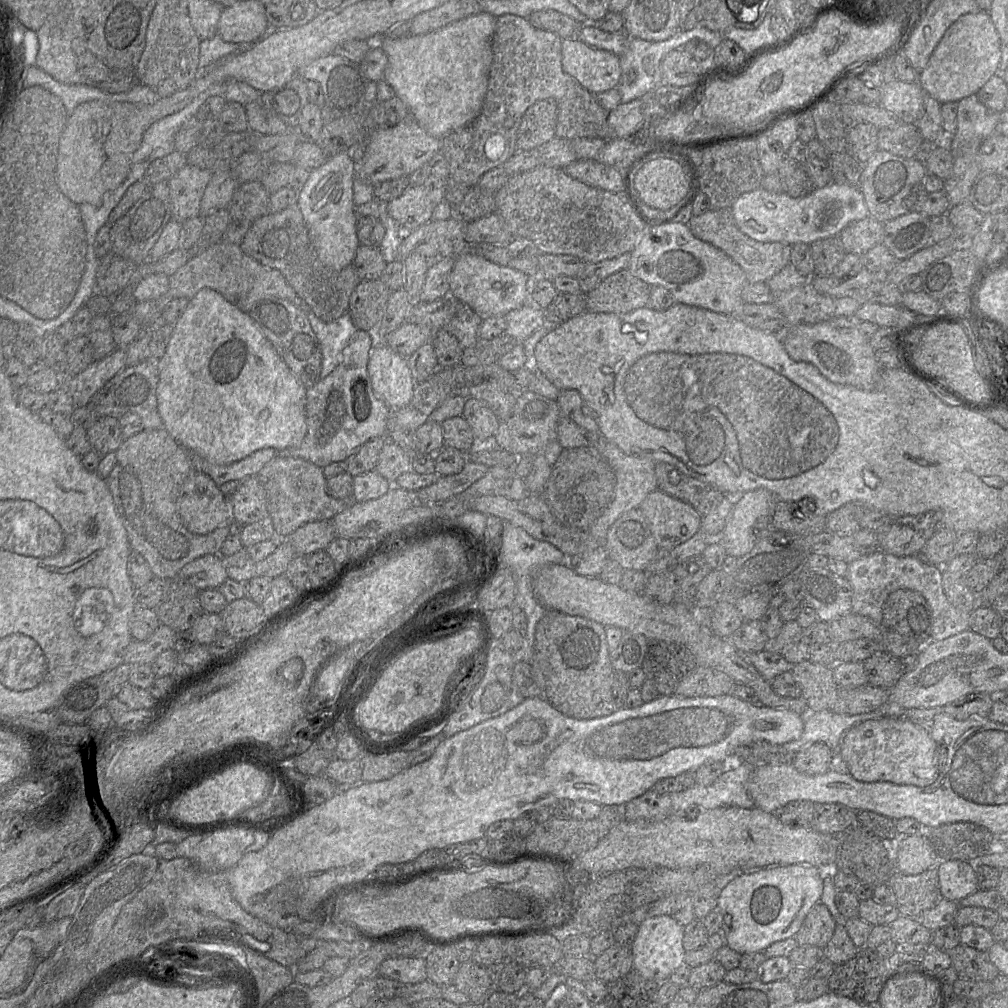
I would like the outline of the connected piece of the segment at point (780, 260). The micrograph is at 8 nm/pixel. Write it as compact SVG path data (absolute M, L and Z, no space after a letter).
M730 208L692 216L687 225L697 238L717 247L735 261L745 272L748 283L766 282L790 263L791 245L750 238L738 228Z

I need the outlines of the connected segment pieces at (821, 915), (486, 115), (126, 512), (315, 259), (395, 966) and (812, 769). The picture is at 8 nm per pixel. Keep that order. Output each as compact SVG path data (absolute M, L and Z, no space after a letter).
M821 902L812 907L795 935L798 946L824 948L834 935L837 923Z
M505 14L497 18L492 38L493 62L490 67L488 88L482 110L470 124L454 130L441 138L440 152L449 164L450 177L466 188L478 184L488 171L510 159L517 150L517 131L526 110L537 101L552 98L557 102L558 116L556 137L574 139L612 138L612 129L608 122L609 112L596 100L595 95L585 89L578 81L562 68L562 39L551 32L534 28L526 18Z
M164 428L143 429L123 440L116 451L115 465L106 478L116 510L126 528L131 550L144 557L154 577L173 580L186 564L195 559L204 555L219 555L223 542L230 535L229 524L224 524L206 535L198 535L190 532L182 523L177 511L177 499L181 486L192 471L190 452L174 440Z
M297 203L254 220L239 246L263 266L278 270L307 304L307 309L321 320L332 322L348 312L350 297L361 278L353 265L334 270L320 260Z
M389 957L377 970L377 975L400 981L406 985L427 980L424 957Z
M814 743L796 752L793 766L806 775L821 775L830 769L832 750L824 743Z

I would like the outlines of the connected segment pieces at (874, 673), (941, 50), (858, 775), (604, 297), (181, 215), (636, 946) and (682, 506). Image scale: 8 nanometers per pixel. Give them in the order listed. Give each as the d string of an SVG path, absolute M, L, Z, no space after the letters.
M879 649L864 662L868 683L884 689L893 688L903 675L900 658Z
M988 11L960 16L944 33L925 68L919 73L918 83L924 92L941 104L959 102L977 94L980 88L998 73L1001 41Z
M881 717L853 727L842 743L841 756L848 773L858 781L928 786L937 780L945 767L948 752L933 740L927 724Z
M628 269L607 277L586 295L586 311L629 313L649 306L652 286L632 275Z
M186 164L169 180L172 219L179 223L200 215L200 202L213 171Z
M659 915L648 918L639 924L638 933L632 944L633 967L642 976L663 982L683 963L686 950L683 947L684 926L672 915Z
M659 489L651 492L639 509L661 550L672 550L701 531L703 517L698 511Z

